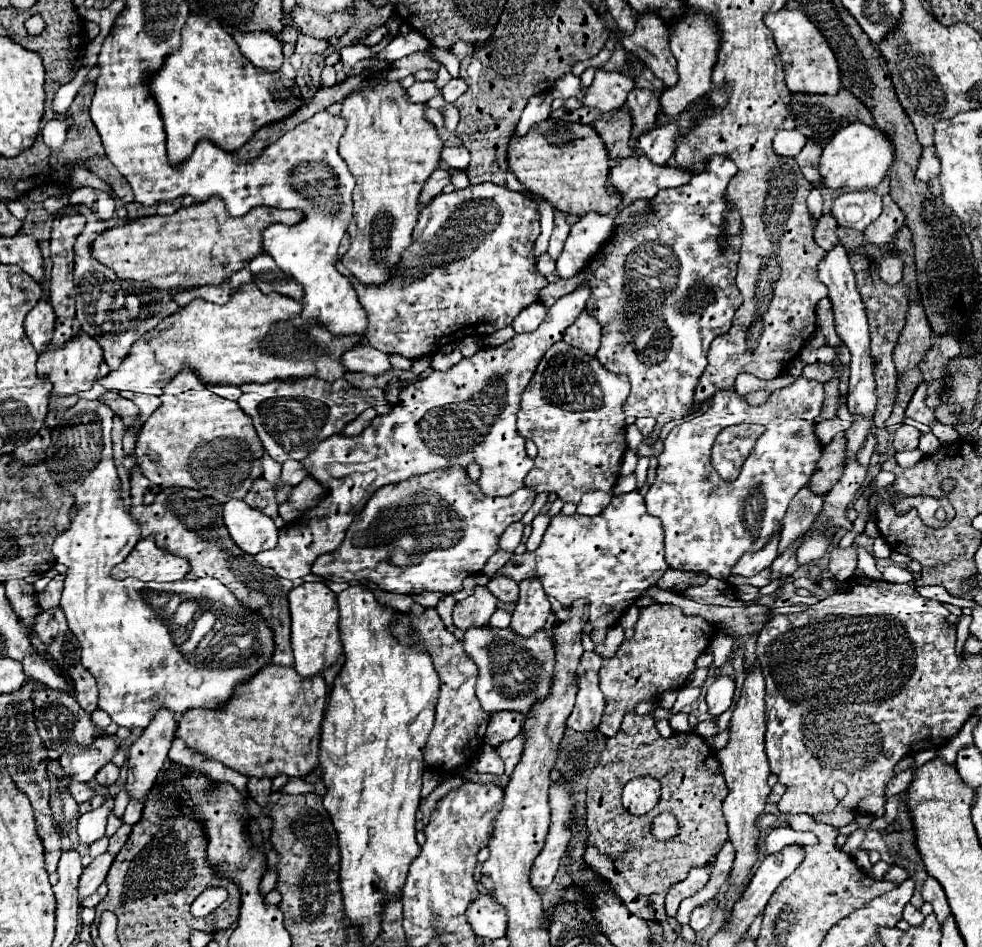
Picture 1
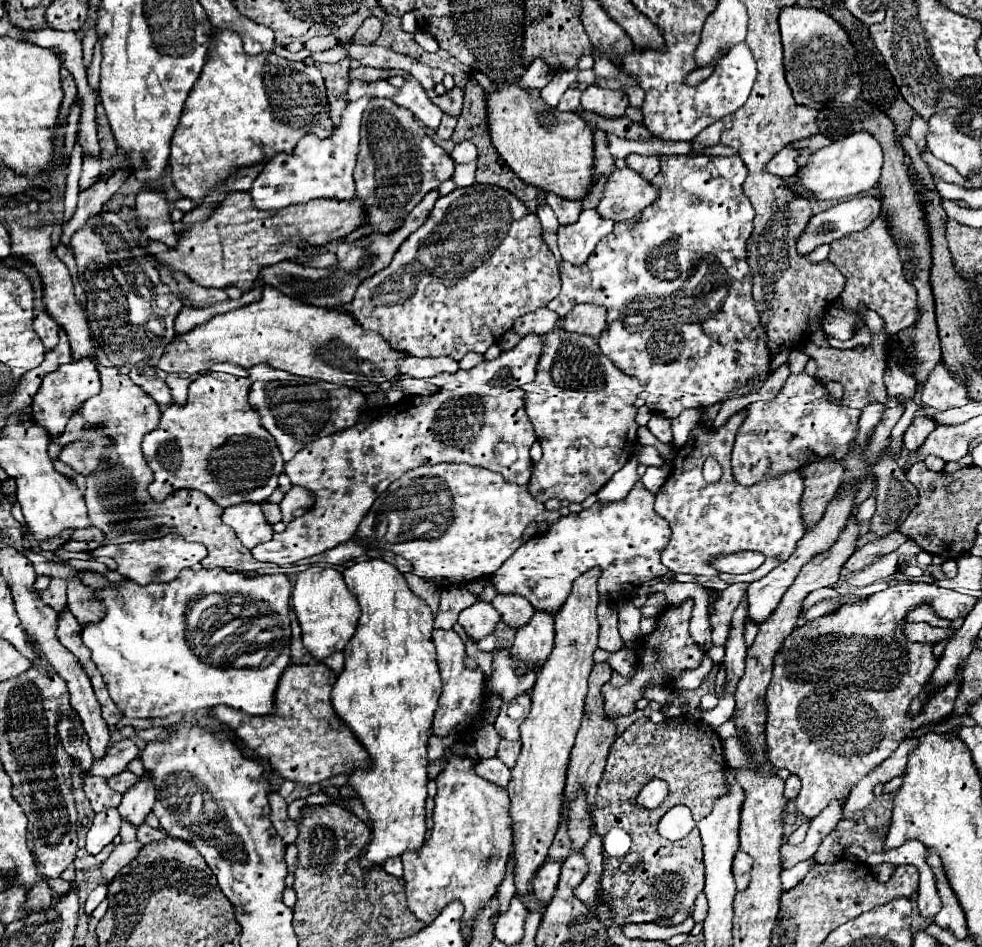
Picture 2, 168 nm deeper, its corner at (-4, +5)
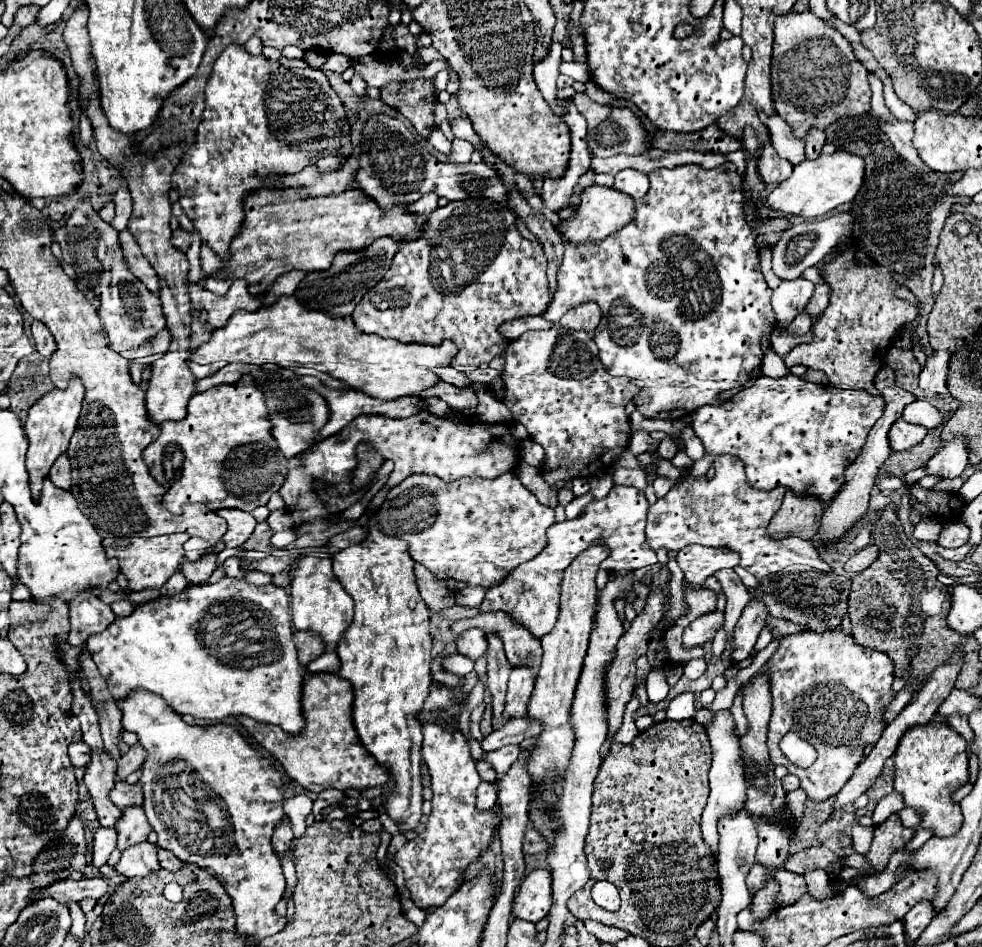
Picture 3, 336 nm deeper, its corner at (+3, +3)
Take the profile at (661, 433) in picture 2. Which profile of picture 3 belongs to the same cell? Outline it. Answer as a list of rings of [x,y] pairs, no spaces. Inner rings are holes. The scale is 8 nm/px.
[[[666,437],[666,439],[660,441],[658,453],[660,453],[664,459],[672,459],[672,457],[678,453],[678,447],[676,447],[676,443],[674,443],[670,437]]]

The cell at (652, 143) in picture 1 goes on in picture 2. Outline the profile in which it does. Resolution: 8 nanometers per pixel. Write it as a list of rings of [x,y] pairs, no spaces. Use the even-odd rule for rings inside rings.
[[[629,155],[627,157],[627,167],[635,169],[637,173],[643,173],[643,177],[647,177],[647,179],[653,179],[659,173],[659,163],[661,163],[659,155],[651,155],[651,157]]]

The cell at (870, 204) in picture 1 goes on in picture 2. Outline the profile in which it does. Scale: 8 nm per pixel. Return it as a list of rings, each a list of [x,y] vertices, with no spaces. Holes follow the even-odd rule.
[[[855,195],[839,201],[835,207],[811,217],[807,229],[799,237],[797,249],[811,253],[821,243],[831,243],[853,231],[863,231],[881,213],[881,199],[873,195]]]

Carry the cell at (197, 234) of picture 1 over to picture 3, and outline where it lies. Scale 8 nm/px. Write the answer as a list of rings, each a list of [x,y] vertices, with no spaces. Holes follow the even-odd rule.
[[[348,187],[344,193],[330,197],[304,197],[296,189],[260,189],[248,195],[244,205],[244,229],[232,243],[226,267],[214,277],[246,279],[254,295],[266,293],[272,283],[288,271],[326,271],[332,267],[336,253],[366,249],[380,237],[414,241],[424,229],[408,207],[384,211],[372,197],[364,195],[360,187]]]

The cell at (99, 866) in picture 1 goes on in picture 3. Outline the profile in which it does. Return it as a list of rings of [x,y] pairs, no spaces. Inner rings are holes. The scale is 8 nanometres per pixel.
[[[140,843],[140,847],[122,851],[122,859],[116,865],[116,871],[126,877],[146,877],[160,871],[158,847],[152,843]]]

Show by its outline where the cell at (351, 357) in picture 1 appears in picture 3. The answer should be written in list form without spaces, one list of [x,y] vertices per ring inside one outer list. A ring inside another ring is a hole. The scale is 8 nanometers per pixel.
[[[440,367],[440,377],[442,377],[442,381],[452,383],[458,389],[466,389],[472,385],[472,381],[466,377],[466,373],[456,367]]]

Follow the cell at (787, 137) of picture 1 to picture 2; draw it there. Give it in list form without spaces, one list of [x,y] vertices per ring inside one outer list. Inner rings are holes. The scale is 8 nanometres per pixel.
[[[785,145],[767,165],[767,169],[773,173],[773,175],[779,175],[779,177],[791,177],[797,173],[797,163],[795,163],[795,157],[799,155],[797,149],[793,149],[791,145]]]

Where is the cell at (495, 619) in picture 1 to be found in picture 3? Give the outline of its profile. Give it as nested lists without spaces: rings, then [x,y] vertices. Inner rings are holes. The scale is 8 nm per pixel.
[[[454,653],[454,655],[446,655],[442,659],[442,669],[448,671],[448,673],[454,673],[458,677],[464,677],[474,669],[474,661],[460,655],[460,653]]]

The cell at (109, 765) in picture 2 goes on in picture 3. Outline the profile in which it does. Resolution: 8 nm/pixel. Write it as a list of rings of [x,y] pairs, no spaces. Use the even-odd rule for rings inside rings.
[[[136,743],[128,749],[128,753],[124,753],[120,759],[118,759],[118,779],[126,779],[130,773],[138,771],[146,761],[146,749]]]

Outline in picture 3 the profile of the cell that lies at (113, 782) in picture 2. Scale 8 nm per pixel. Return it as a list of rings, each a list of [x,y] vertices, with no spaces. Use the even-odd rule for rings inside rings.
[[[118,781],[116,787],[112,789],[110,793],[110,799],[116,807],[120,807],[122,811],[132,807],[132,805],[142,805],[144,803],[144,793],[142,793],[142,785],[136,783],[136,785],[128,785],[126,781]]]

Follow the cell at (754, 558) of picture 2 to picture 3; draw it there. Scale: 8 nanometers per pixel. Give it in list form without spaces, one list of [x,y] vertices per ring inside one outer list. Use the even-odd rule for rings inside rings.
[[[688,545],[678,555],[678,565],[688,583],[704,583],[718,569],[732,569],[738,565],[738,555],[728,549],[714,549],[704,545]]]

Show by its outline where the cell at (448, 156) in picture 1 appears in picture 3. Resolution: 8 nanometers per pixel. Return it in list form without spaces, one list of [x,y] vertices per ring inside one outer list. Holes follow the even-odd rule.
[[[454,139],[452,141],[452,155],[450,155],[450,163],[468,163],[470,161],[470,155],[472,155],[472,151],[474,151],[474,147],[472,147],[472,143],[468,143],[468,141],[464,141],[464,139]]]

